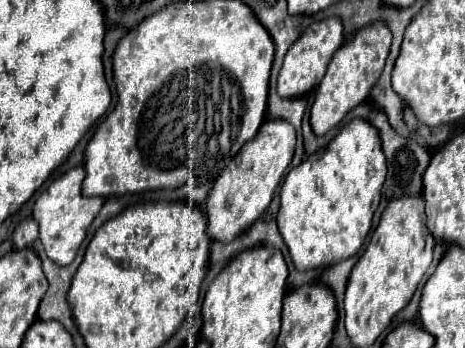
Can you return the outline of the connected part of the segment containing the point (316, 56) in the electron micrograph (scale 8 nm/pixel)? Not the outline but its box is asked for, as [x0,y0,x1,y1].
[277,17,345,97]

